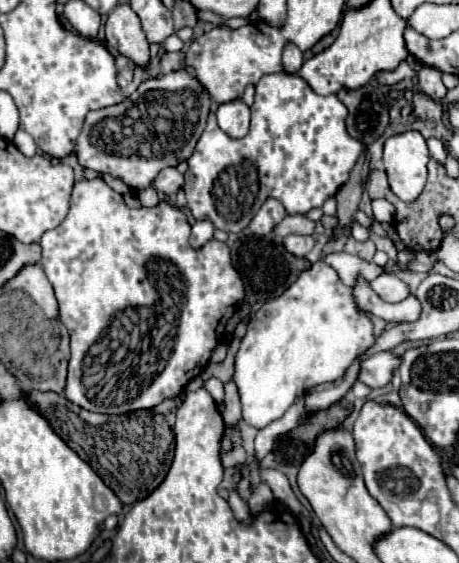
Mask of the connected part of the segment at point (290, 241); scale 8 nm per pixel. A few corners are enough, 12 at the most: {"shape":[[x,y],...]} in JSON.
{"shape":[[288,235],[282,243],[304,257],[314,247],[312,235]]}

